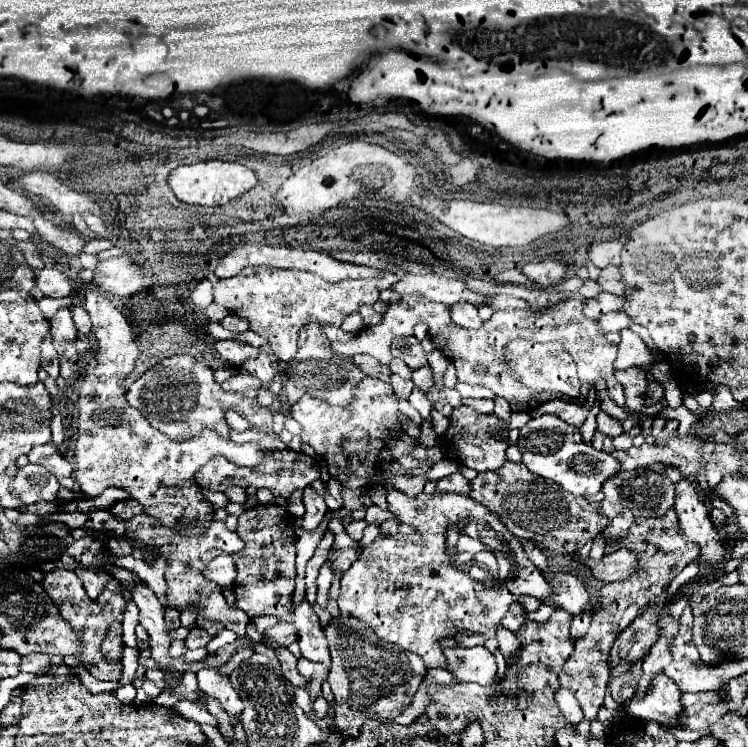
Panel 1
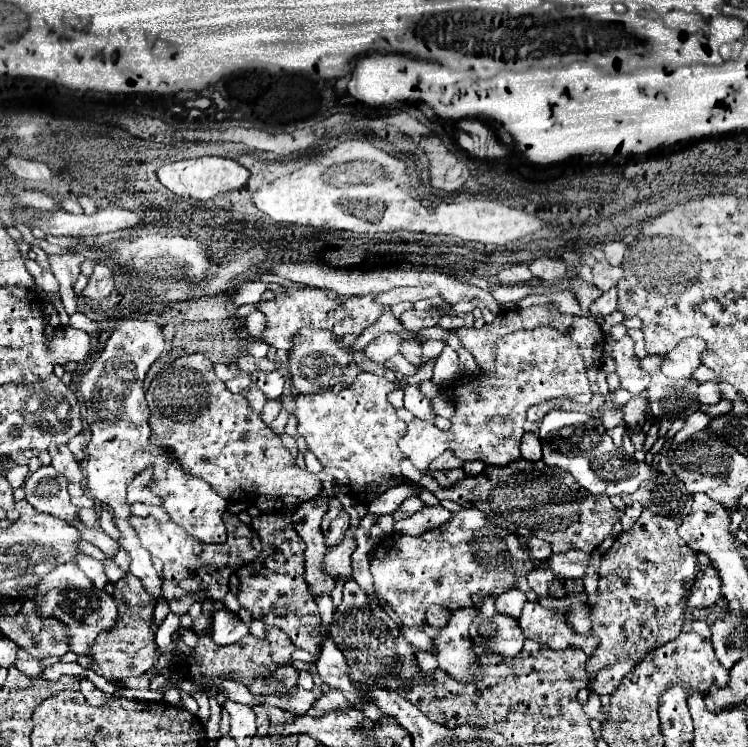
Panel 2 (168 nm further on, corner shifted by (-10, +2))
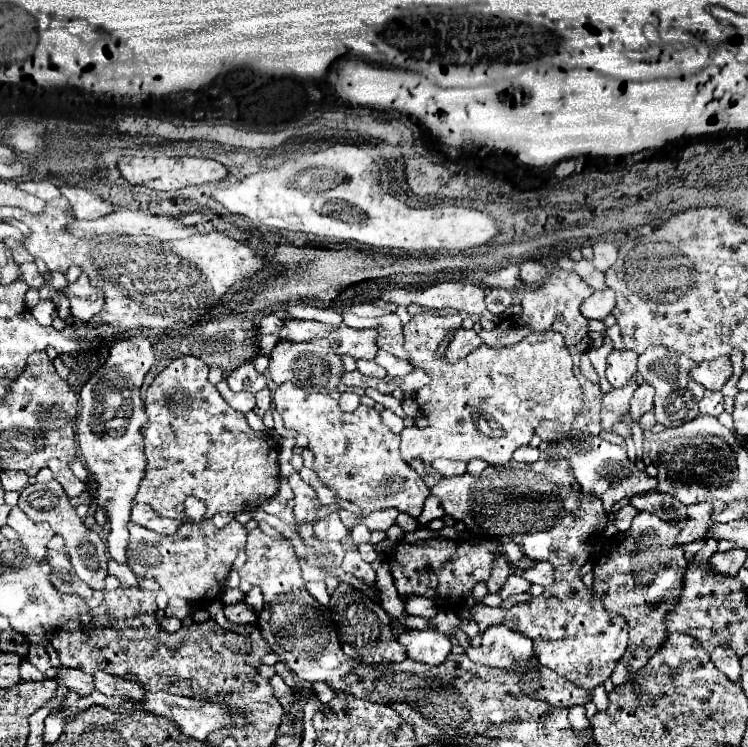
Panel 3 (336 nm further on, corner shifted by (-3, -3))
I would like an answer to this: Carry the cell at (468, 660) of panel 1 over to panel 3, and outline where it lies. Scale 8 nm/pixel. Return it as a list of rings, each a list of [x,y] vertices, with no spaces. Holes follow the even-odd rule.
[[[402,631],[398,635],[400,643],[406,647],[410,659],[426,663],[426,665],[440,665],[451,653],[450,639],[438,631]]]

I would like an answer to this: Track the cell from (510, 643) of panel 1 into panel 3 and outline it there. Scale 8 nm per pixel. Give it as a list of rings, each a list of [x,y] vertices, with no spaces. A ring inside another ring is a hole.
[[[504,625],[488,627],[482,635],[482,643],[476,649],[466,649],[466,655],[480,665],[512,669],[512,667],[528,667],[534,659],[532,641],[524,635],[516,635],[516,631],[508,631]]]

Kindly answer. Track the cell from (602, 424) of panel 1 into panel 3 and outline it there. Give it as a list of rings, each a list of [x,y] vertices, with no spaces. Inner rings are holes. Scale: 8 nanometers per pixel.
[[[642,383],[638,385],[638,389],[634,391],[634,397],[630,401],[630,415],[634,421],[638,421],[644,413],[652,411],[654,409],[654,387]]]

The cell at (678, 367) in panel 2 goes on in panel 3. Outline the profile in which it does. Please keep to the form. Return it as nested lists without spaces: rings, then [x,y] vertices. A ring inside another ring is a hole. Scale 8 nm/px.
[[[722,355],[722,357],[716,357],[712,361],[702,361],[700,367],[696,367],[694,371],[690,371],[690,377],[704,385],[706,389],[712,389],[712,391],[720,391],[722,385],[732,377],[732,363],[730,363],[730,357]]]

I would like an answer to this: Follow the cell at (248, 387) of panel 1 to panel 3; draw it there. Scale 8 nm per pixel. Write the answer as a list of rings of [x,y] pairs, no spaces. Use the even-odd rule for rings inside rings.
[[[226,383],[216,385],[220,395],[224,397],[224,401],[228,401],[228,405],[240,413],[248,413],[254,409],[254,395],[252,393],[232,393],[230,387]]]

